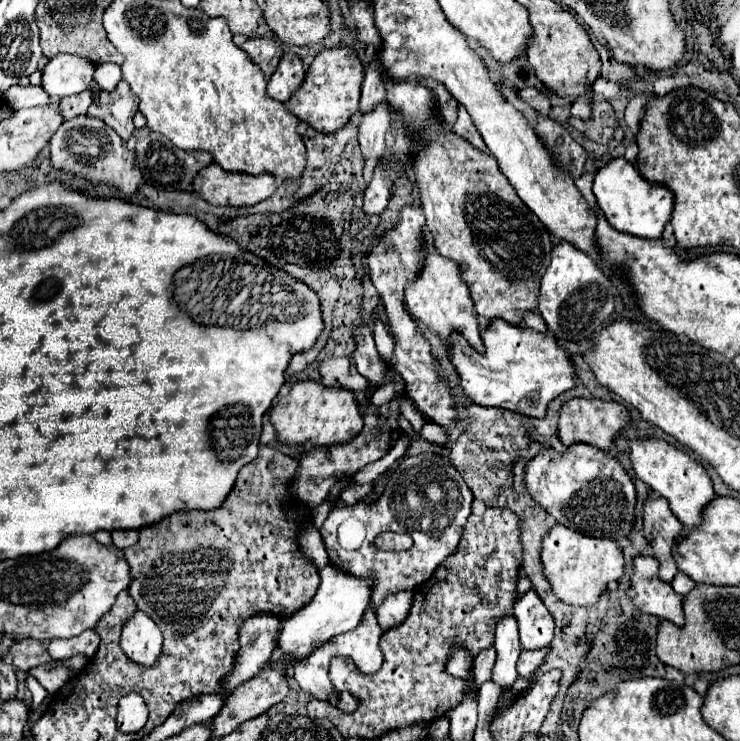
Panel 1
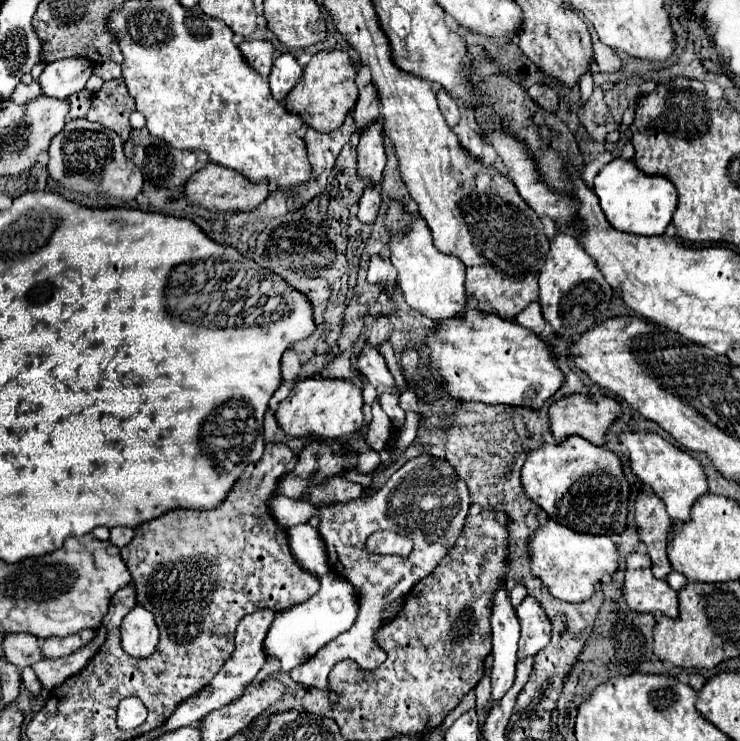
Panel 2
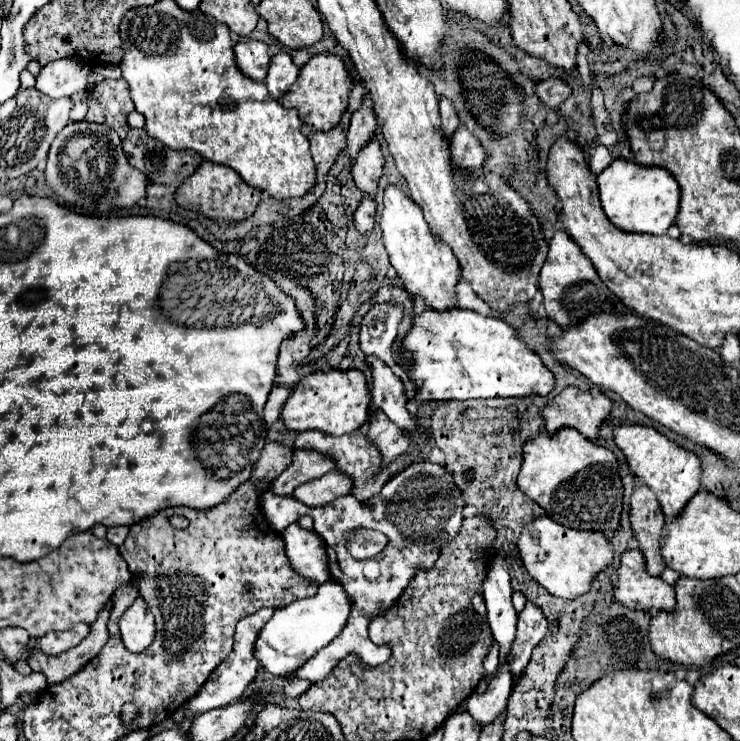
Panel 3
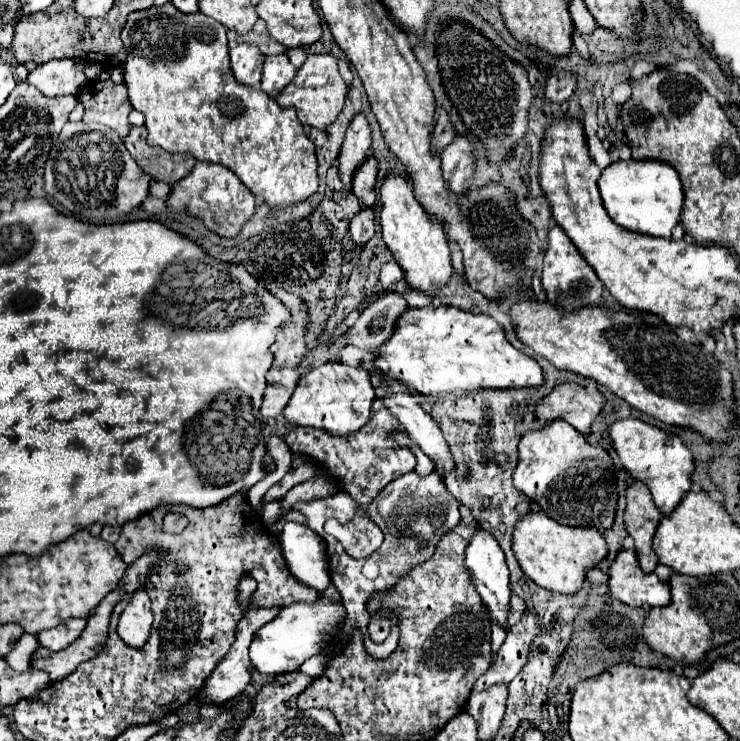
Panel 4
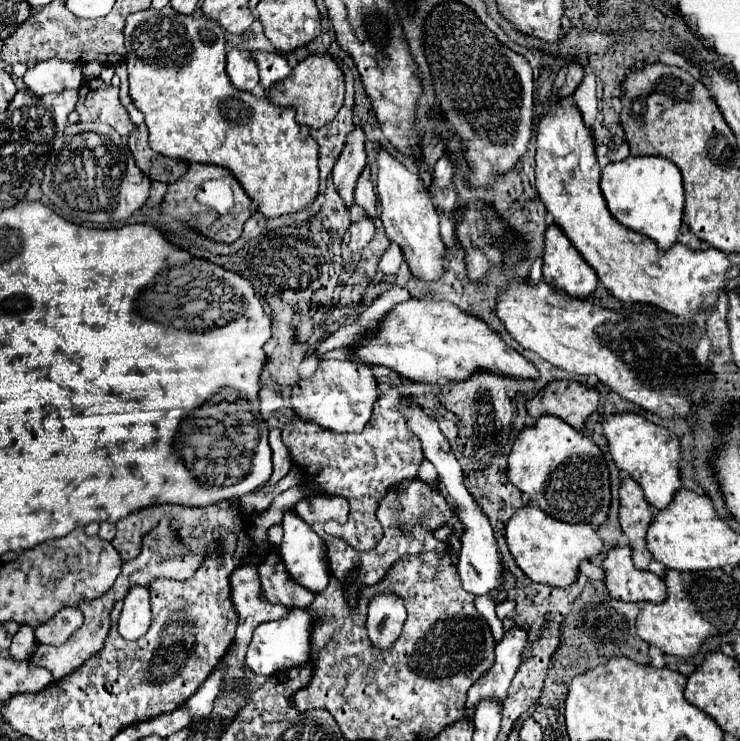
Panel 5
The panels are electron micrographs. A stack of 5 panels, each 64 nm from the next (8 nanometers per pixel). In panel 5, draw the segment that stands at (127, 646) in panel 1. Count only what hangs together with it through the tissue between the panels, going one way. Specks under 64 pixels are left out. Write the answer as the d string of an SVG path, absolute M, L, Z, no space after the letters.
M136 586L124 598L124 608L118 620L118 632L124 640L138 640L150 628L150 602L148 602L148 588Z

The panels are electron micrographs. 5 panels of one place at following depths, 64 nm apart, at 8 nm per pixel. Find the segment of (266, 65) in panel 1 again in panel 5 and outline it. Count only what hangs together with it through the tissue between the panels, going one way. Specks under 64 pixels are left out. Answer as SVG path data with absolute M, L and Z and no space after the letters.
M232 48L228 52L228 76L238 90L254 90L258 84L258 66L250 50Z

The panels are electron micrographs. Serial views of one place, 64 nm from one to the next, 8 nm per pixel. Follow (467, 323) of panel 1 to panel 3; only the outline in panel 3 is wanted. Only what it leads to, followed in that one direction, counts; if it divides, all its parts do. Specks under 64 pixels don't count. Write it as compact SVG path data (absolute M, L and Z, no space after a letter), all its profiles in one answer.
M388 186L384 190L384 212L380 218L380 228L384 232L384 246L390 254L390 264L402 280L404 290L410 296L422 298L430 310L444 312L456 308L454 288L460 282L460 262L446 244L434 240L420 206L412 202L398 186Z

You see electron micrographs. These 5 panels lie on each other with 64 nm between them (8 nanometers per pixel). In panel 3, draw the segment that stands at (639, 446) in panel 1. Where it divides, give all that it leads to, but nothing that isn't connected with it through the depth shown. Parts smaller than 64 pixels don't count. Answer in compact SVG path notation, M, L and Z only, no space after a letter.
M618 426L614 428L614 442L626 454L628 466L634 476L642 478L658 496L662 512L668 518L680 516L688 500L702 488L702 470L700 460L694 452L680 448L676 442L670 442L664 434L658 434L650 426Z

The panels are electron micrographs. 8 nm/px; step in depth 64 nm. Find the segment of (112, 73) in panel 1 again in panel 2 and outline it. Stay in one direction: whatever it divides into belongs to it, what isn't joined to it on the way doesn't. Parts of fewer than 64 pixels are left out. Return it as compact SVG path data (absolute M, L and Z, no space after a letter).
M102 62L102 64L98 64L98 66L94 68L94 74L100 76L104 82L108 82L108 80L116 80L116 78L122 76L122 72L120 72L120 64L116 64L116 62Z

